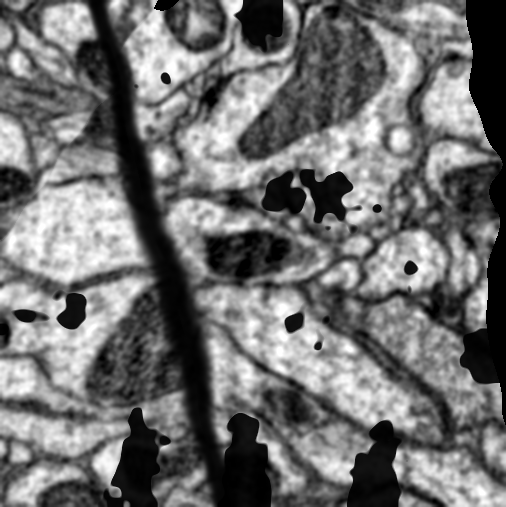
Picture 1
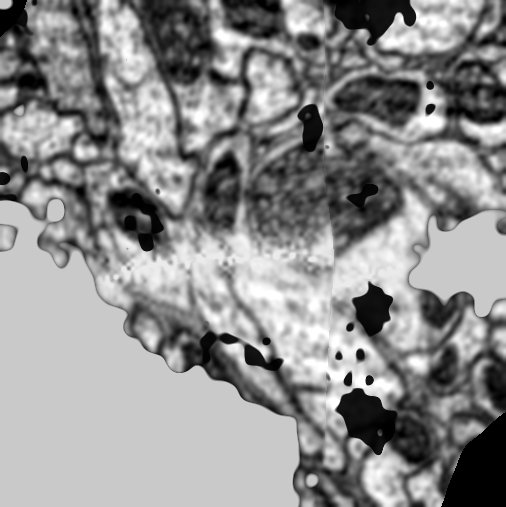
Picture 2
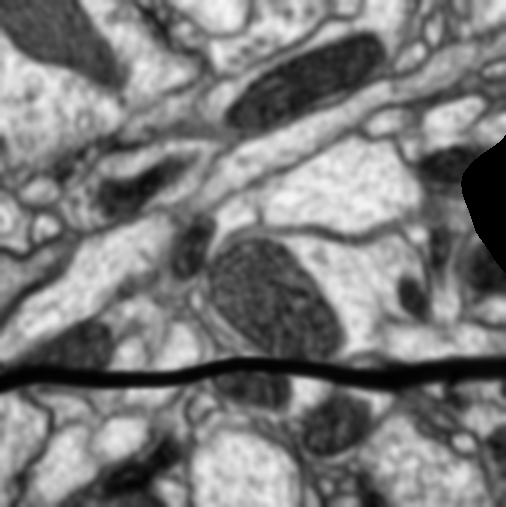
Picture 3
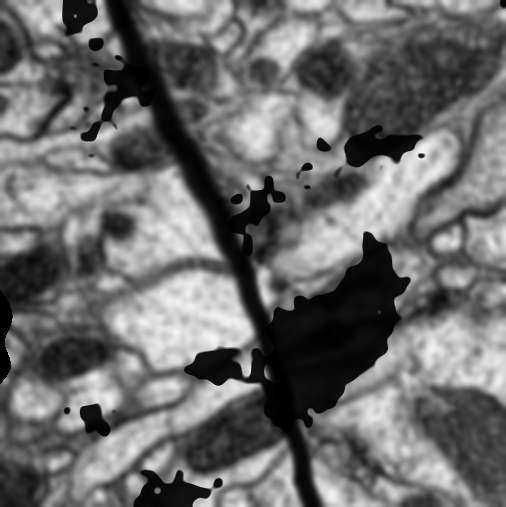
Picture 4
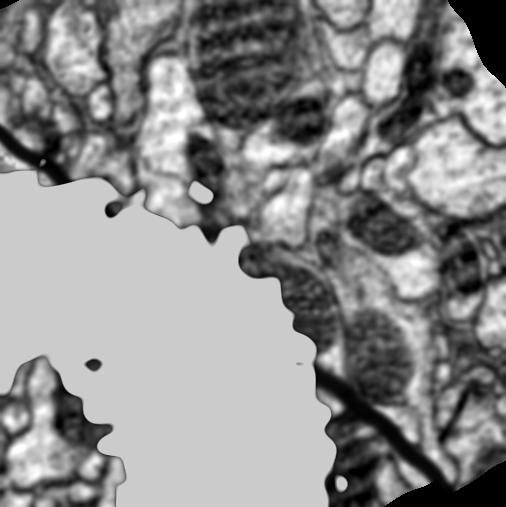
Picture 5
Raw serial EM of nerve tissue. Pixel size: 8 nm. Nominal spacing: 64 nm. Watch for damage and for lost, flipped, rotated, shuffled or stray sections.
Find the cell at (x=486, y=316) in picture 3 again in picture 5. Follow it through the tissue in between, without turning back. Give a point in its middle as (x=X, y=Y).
(x=390, y=490)

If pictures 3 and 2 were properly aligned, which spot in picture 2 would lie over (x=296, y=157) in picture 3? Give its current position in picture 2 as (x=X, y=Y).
(x=257, y=336)

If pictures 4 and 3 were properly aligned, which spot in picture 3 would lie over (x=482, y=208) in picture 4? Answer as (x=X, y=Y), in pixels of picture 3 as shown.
(x=9, y=256)

